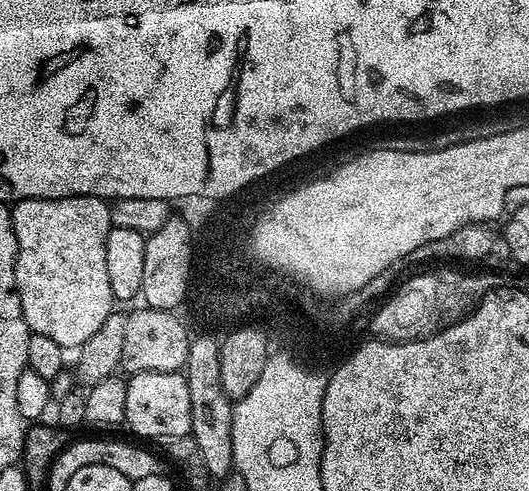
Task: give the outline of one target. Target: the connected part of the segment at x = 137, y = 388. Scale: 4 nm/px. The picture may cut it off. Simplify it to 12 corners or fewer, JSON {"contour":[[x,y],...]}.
{"contour":[[135,371],[125,423],[145,439],[189,435],[181,371]]}

